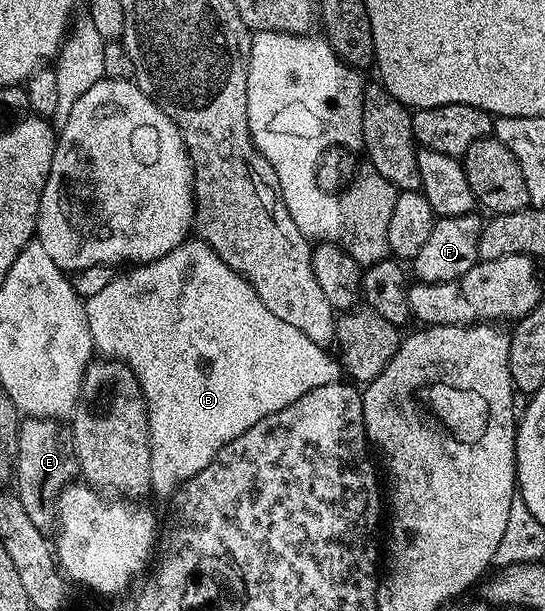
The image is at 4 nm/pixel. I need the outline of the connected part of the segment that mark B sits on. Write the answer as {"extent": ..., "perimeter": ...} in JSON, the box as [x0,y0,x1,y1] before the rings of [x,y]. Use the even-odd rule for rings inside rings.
{"extent":[85,239,339,499],"perimeter":[[[187,239],[176,249],[167,255],[163,255],[154,261],[134,264],[126,273],[118,272],[103,287],[103,291],[98,291],[91,295],[85,301],[85,310],[87,311],[87,323],[91,327],[91,339],[93,348],[102,358],[122,361],[130,371],[137,377],[139,387],[145,396],[145,406],[149,412],[149,446],[151,447],[151,479],[149,484],[152,492],[158,493],[162,499],[172,497],[176,489],[179,488],[187,479],[191,479],[231,439],[246,433],[259,419],[271,415],[275,411],[281,411],[295,399],[299,399],[307,391],[315,391],[315,387],[323,387],[327,383],[338,380],[339,365],[336,360],[328,357],[326,350],[322,346],[311,343],[299,327],[291,327],[291,323],[283,323],[283,319],[271,315],[267,307],[263,307],[263,299],[251,287],[251,283],[241,274],[224,261],[216,251],[200,239]]]}

